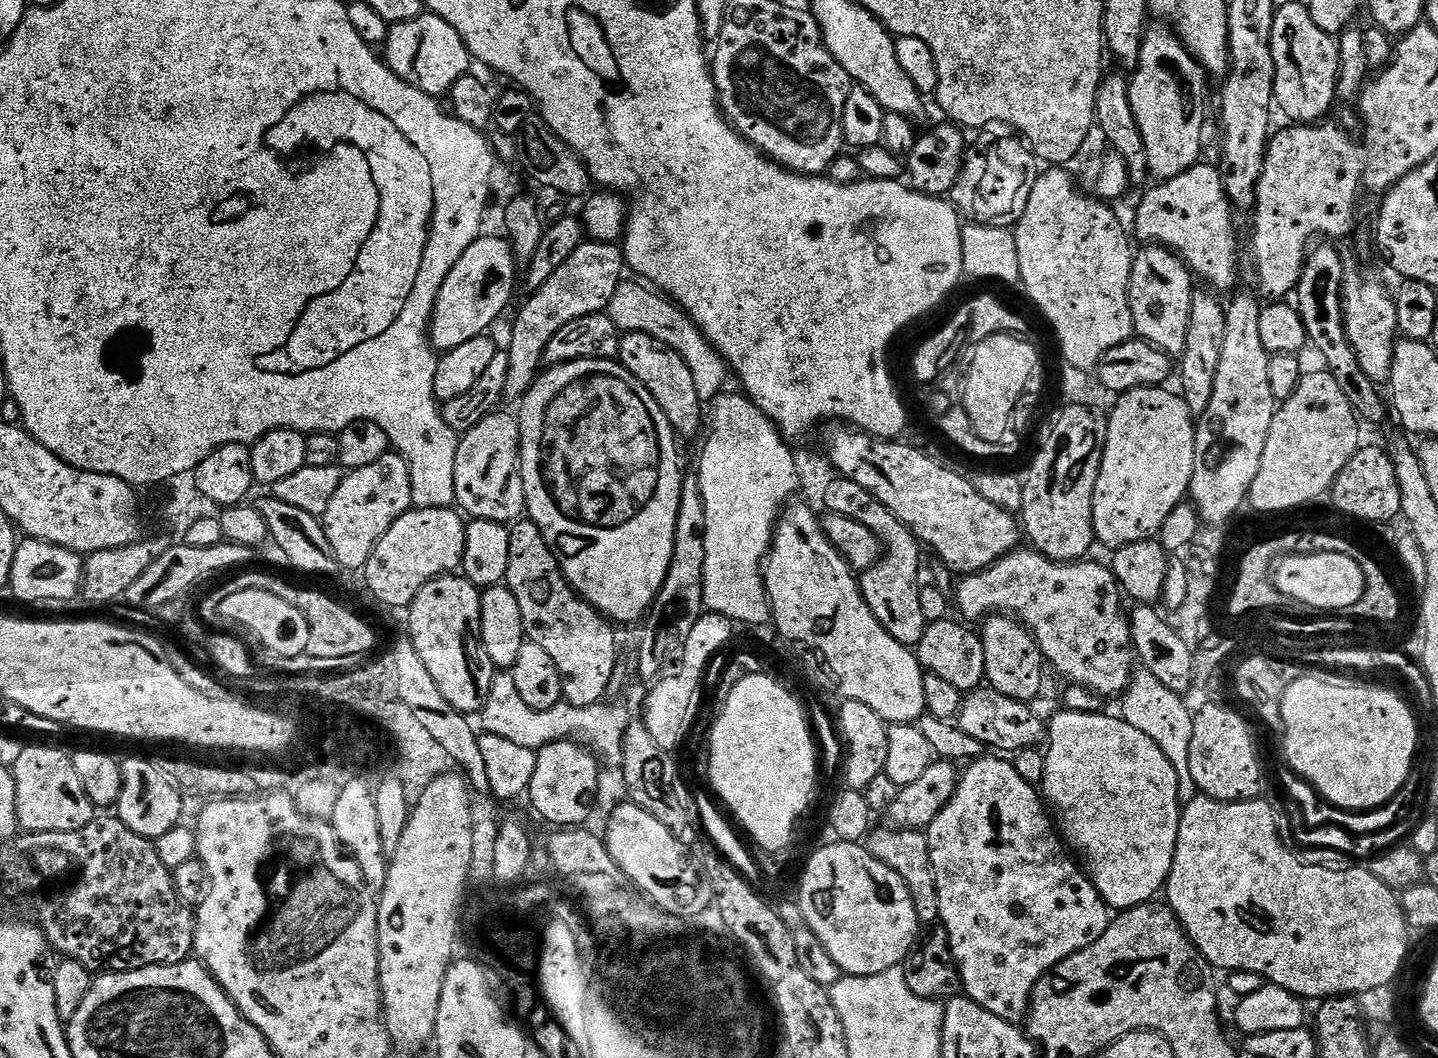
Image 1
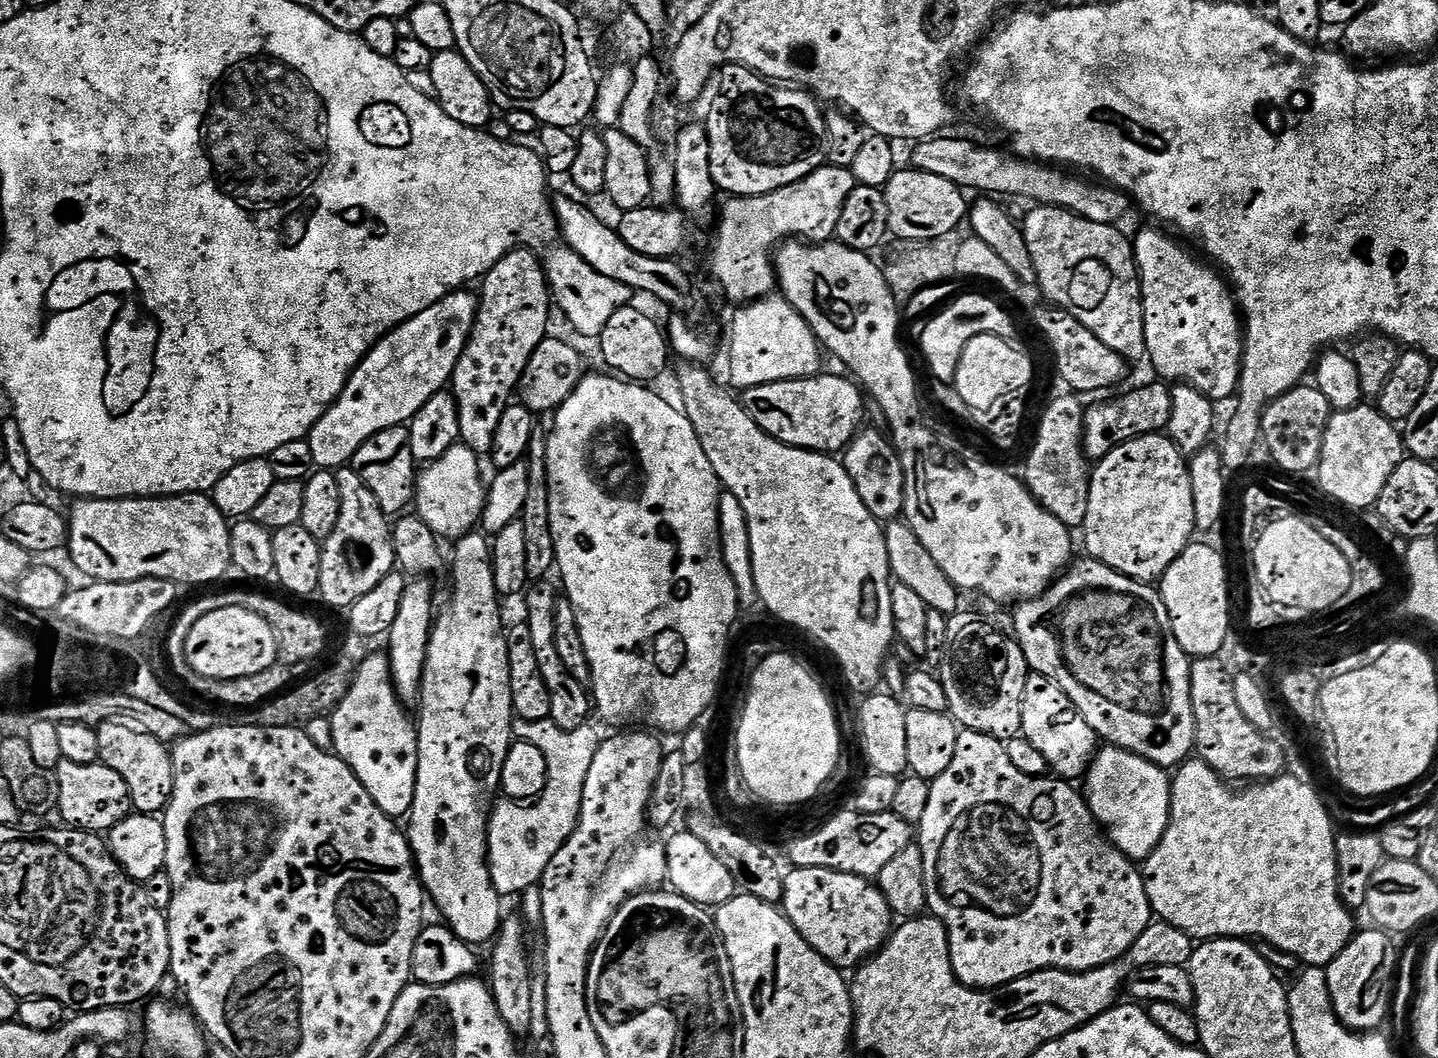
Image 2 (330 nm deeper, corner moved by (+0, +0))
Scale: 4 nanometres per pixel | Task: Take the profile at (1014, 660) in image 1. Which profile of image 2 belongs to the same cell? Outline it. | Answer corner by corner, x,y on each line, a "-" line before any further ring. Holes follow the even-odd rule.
1043,674
1028,677
1026,694
1022,694
1020,730
1023,739
1028,739
1029,746
1040,752
1041,758
1056,771
1053,773
1069,782
1079,781
1087,773
1092,757
1098,751
1098,737
1090,722
1086,722
1086,718
1063,692
1062,687
1058,686
1058,682

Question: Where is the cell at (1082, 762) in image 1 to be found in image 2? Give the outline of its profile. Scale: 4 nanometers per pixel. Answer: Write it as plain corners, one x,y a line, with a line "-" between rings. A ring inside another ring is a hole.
1124,746
1115,747
1101,747
1092,757
1092,764
1082,780
1082,795
1087,800
1088,809
1094,814
1096,823
1112,841
1112,845
1129,860
1143,862
1162,842
1168,829
1168,817
1172,814
1172,782
1165,769
1159,768
1145,756
1139,756

